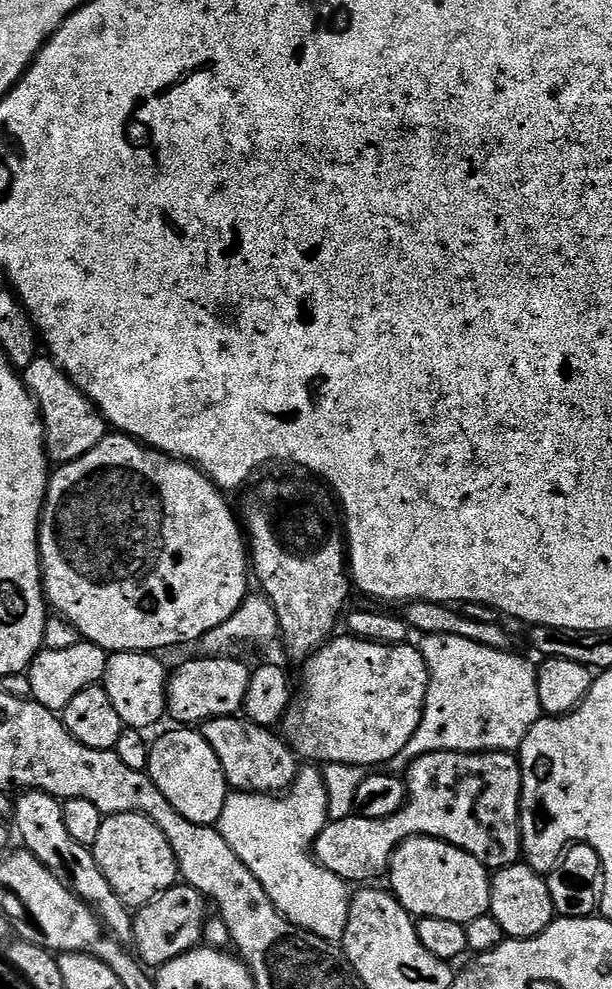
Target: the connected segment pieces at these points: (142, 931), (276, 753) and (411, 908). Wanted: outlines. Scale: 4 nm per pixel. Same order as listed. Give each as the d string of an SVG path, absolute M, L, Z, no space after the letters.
M180 882L176 887L163 892L158 899L135 909L131 943L136 944L134 952L140 963L155 970L197 947L204 939L204 907L206 901L200 892Z
M237 714L206 720L202 731L206 742L210 742L210 750L214 750L214 754L218 754L218 762L222 762L229 789L280 794L296 781L298 757L287 739L276 737L273 729L258 726L253 720Z
M415 836L398 845L386 876L392 879L392 895L416 918L447 918L450 922L465 925L474 922L474 918L489 915L492 906L489 869L478 862L478 858L466 854L466 850L429 836Z

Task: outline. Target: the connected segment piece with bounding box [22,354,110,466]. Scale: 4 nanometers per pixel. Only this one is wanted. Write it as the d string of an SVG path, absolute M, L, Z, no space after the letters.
M37 355L36 360L30 362L30 366L23 368L22 379L28 392L36 399L36 404L40 407L40 417L44 419L44 448L53 465L69 464L82 458L82 454L90 454L90 450L94 450L94 446L98 446L98 442L102 442L102 438L109 435L110 425L100 413L100 409L96 407L96 403L72 381L71 376L65 374L57 366L51 356Z

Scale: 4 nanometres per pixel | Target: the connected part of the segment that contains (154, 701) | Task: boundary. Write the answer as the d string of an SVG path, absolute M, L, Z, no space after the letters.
M113 652L109 655L102 686L106 694L110 694L110 702L125 728L149 730L160 719L165 719L170 672L164 669L160 658L150 652Z

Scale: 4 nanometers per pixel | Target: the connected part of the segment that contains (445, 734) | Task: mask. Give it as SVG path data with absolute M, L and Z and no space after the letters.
M434 634L433 636L425 636L419 641L418 647L420 653L424 655L424 661L428 667L428 689L426 690L426 702L422 710L422 722L418 722L418 730L414 730L414 738L410 738L410 742L406 742L406 746L402 746L402 750L390 762L390 768L393 773L407 773L408 768L418 758L422 758L422 754L434 754L435 752L510 752L515 753L526 738L526 734L530 734L530 726L534 726L534 722L538 722L542 715L540 711L540 703L538 702L538 678L536 677L537 665L531 664L524 656L512 656L511 651L503 652L502 650L494 650L490 646L482 646L478 642L470 642L470 638L458 638L454 634Z

